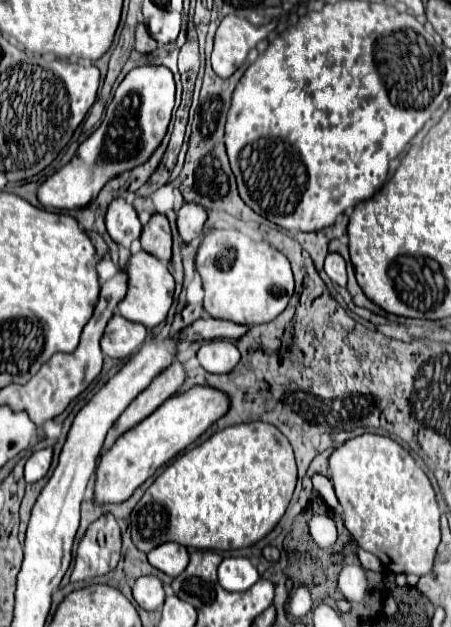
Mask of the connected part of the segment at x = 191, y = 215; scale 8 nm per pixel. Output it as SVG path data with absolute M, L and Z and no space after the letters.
M185 203L177 215L177 229L185 243L199 237L203 225L207 221L207 209L199 203Z

